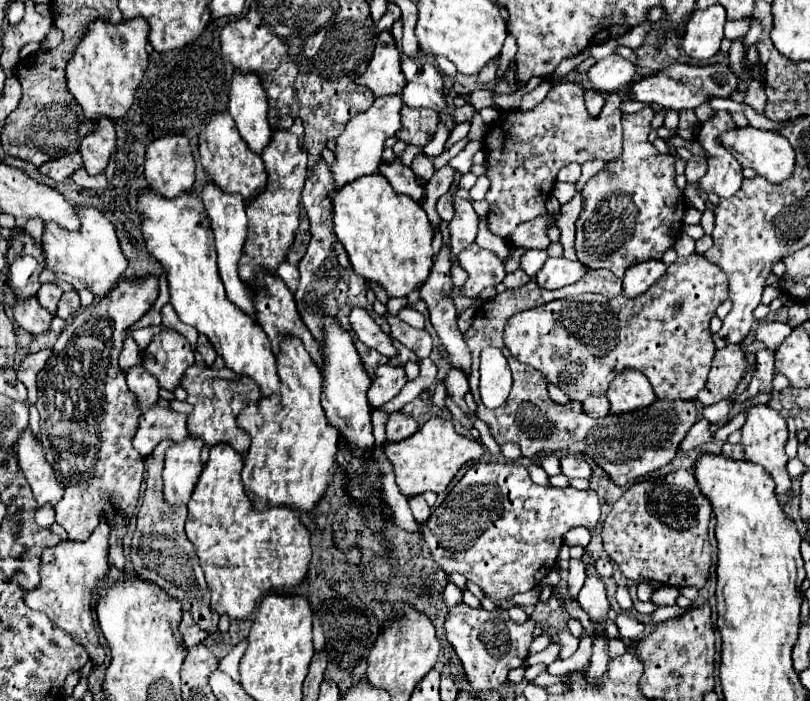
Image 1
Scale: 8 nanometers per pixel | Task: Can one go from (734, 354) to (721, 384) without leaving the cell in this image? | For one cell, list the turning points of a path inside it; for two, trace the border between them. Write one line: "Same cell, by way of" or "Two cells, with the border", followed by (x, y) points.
Same cell, by way of (724, 382)

